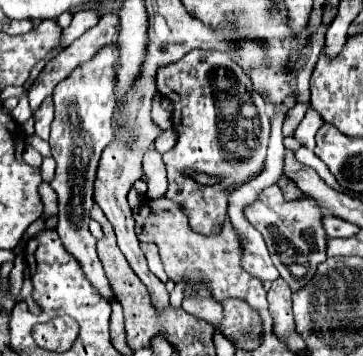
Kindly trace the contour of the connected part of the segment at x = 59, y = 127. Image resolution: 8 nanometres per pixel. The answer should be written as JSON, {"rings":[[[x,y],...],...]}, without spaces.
{"rings":[[[113,41],[105,45],[93,59],[89,59],[85,65],[79,65],[65,81],[57,85],[53,91],[53,103],[55,103],[55,119],[51,123],[51,155],[57,161],[55,177],[49,183],[57,195],[59,195],[59,221],[57,221],[57,233],[63,241],[65,249],[73,253],[73,257],[79,261],[83,273],[87,279],[97,287],[97,291],[111,299],[113,291],[109,289],[109,281],[105,281],[105,273],[101,269],[101,263],[97,261],[95,251],[95,237],[89,233],[89,209],[93,207],[93,177],[97,171],[99,157],[103,149],[113,139],[113,117],[115,117],[115,81],[117,81],[117,49],[119,43]]]}

